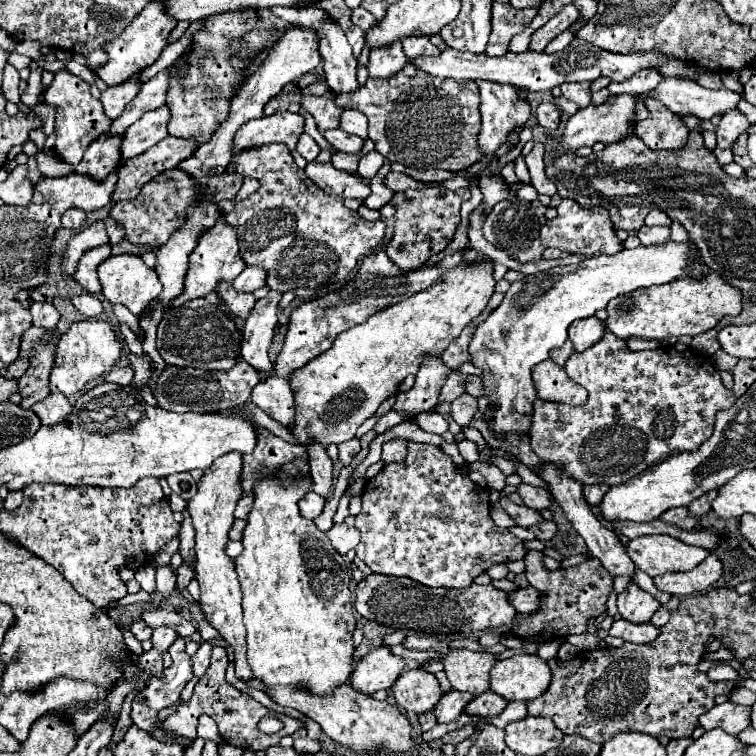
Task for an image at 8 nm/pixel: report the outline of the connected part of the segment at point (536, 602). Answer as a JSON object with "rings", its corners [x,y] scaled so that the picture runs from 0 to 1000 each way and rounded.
{"rings":[[[696,776],[696,779],[683,779],[680,784],[672,784],[672,795],[677,798],[677,803],[685,808],[685,811],[704,811],[714,803],[714,784],[706,779],[706,776]]]}

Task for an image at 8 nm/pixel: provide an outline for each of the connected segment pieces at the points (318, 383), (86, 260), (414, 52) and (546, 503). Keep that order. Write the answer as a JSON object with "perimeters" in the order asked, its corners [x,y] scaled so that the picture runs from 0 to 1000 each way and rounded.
{"perimeters":[[[[616,329],[614,340],[619,343],[619,348],[587,358],[585,374],[571,377],[569,382],[550,388],[540,398],[524,401],[492,417],[487,425],[476,430],[468,430],[442,451],[434,467],[426,467],[423,472],[418,472],[418,478],[410,478],[407,483],[402,483],[402,488],[386,493],[381,504],[384,515],[389,517],[392,552],[389,562],[384,565],[384,573],[389,575],[392,586],[405,591],[413,586],[423,586],[434,591],[437,586],[447,589],[468,581],[471,567],[497,546],[503,533],[511,530],[516,522],[526,520],[529,507],[537,501],[537,496],[550,496],[563,472],[582,472],[587,462],[611,440],[611,435],[638,414],[656,377],[656,372],[651,369],[653,348],[630,329]]],[[[135,324],[135,327],[127,327],[116,335],[111,335],[111,340],[103,345],[103,353],[101,353],[101,361],[98,361],[98,369],[111,380],[116,382],[119,388],[130,390],[135,385],[132,380],[132,372],[130,372],[130,364],[127,364],[127,356],[130,351],[148,337],[148,324]]],[[[558,46],[558,49],[537,49],[537,52],[532,52],[532,62],[534,62],[534,70],[537,70],[540,78],[556,75],[556,73],[577,73],[577,70],[582,70],[582,65],[577,60],[571,60],[563,46]]],[[[690,639],[685,644],[685,652],[688,657],[693,660],[693,665],[704,673],[725,673],[730,668],[730,655],[725,647],[717,647],[717,644],[706,644],[706,642],[698,642],[698,639]]]]}

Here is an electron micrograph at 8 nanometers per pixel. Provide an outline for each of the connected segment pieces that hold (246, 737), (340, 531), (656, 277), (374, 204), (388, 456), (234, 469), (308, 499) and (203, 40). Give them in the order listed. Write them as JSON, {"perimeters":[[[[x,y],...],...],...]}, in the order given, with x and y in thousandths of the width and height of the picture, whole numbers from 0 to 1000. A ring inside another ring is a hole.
{"perimeters":[[[[283,856],[280,858],[280,872],[278,872],[278,882],[275,888],[265,896],[265,901],[259,903],[257,909],[257,919],[249,930],[241,930],[235,933],[233,943],[228,943],[220,954],[217,954],[217,964],[222,967],[230,967],[235,972],[243,972],[249,978],[259,978],[259,959],[262,959],[262,948],[267,943],[278,946],[286,956],[288,956],[288,964],[291,964],[291,972],[299,983],[310,985],[310,988],[328,988],[333,993],[349,993],[354,988],[362,988],[370,983],[373,975],[378,972],[386,972],[389,967],[405,962],[402,954],[392,951],[392,948],[381,948],[376,943],[365,943],[365,940],[357,940],[352,938],[349,933],[344,933],[341,927],[336,927],[333,922],[317,917],[315,911],[310,911],[307,906],[299,903],[299,882],[302,882],[302,866],[294,856]],[[349,946],[362,946],[368,948],[373,956],[376,956],[376,964],[370,970],[362,970],[362,972],[352,972],[347,967],[341,967],[341,954],[349,948]]],[[[442,694],[431,708],[439,716],[442,726],[452,734],[458,734],[463,726],[468,726],[476,718],[476,702],[460,694]]],[[[884,316],[878,324],[844,324],[841,329],[780,340],[767,351],[733,353],[677,374],[664,403],[632,430],[622,451],[624,480],[648,493],[646,525],[635,525],[632,536],[635,544],[648,544],[653,549],[651,567],[656,573],[698,573],[704,533],[709,528],[704,485],[725,475],[728,462],[746,456],[751,448],[751,433],[762,422],[783,419],[788,411],[802,409],[804,398],[817,390],[862,377],[878,377],[910,364],[910,356],[918,348],[913,335],[913,319],[894,321]],[[646,533],[659,533],[659,541],[651,544]]],[[[511,210],[508,213],[508,218],[505,218],[505,224],[497,229],[497,234],[489,239],[489,250],[492,250],[492,255],[487,258],[487,263],[481,266],[481,271],[487,274],[487,276],[505,276],[511,269],[513,269],[513,263],[519,263],[519,258],[522,254],[517,253],[511,247],[511,245],[505,245],[505,239],[508,239],[508,234],[513,231],[513,218],[516,218],[516,213]]],[[[519,581],[508,586],[505,591],[505,610],[508,612],[529,612],[537,604],[537,583],[534,581]]],[[[302,599],[286,607],[278,620],[270,623],[262,636],[262,652],[249,663],[249,679],[254,684],[254,694],[259,702],[259,766],[265,771],[265,803],[272,813],[272,821],[304,851],[310,858],[310,880],[312,896],[320,901],[331,901],[333,885],[325,874],[325,832],[320,824],[320,782],[315,771],[315,761],[310,755],[310,742],[296,731],[302,718],[302,702],[310,692],[310,673],[320,657],[317,647],[317,626],[320,626],[320,599]]],[[[407,649],[405,657],[394,665],[394,668],[397,668],[397,681],[405,684],[405,687],[418,687],[418,684],[426,679],[429,665],[431,665],[429,657],[418,655],[415,649]]],[[[312,12],[286,20],[280,17],[270,25],[270,36],[257,44],[254,60],[241,73],[249,75],[249,91],[243,91],[243,97],[233,97],[233,102],[228,102],[228,112],[222,112],[220,142],[225,144],[222,176],[228,181],[257,184],[265,194],[270,187],[275,187],[275,181],[280,181],[286,165],[296,163],[312,118],[317,118],[317,112],[325,107],[325,94],[310,91],[304,75],[317,70],[315,52],[336,38],[336,25],[341,25],[339,12]]]]}

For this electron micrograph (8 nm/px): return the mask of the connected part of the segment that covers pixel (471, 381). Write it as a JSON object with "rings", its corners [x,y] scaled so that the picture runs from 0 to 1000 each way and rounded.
{"rings":[[[616,499],[616,501],[619,501],[619,507],[616,507],[616,520],[622,520],[622,522],[630,525],[630,528],[632,528],[635,522],[643,522],[635,499]]]}

